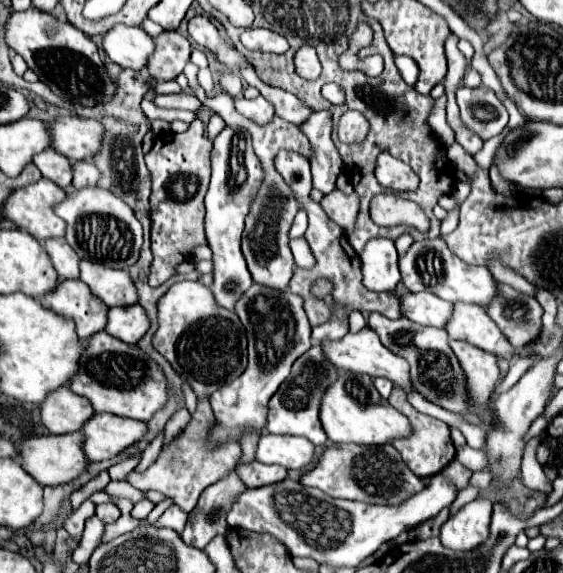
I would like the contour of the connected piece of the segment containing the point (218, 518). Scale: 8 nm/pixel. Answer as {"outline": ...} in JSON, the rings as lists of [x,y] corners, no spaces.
{"outline":[[[236,467],[226,477],[204,489],[182,531],[184,543],[204,549],[216,535],[226,535],[230,531],[226,523],[226,513],[232,509],[234,499],[238,499],[244,489],[246,485],[236,473]]]}

